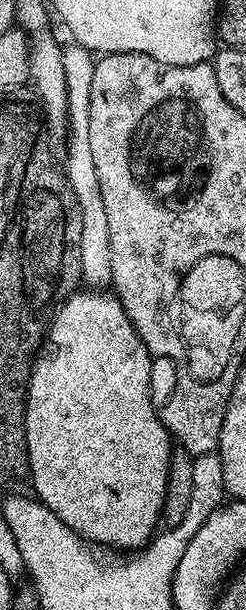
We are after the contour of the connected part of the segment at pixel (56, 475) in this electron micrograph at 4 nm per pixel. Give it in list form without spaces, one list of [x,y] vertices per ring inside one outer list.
[[[76,291],[68,301],[59,306],[58,323],[52,329],[52,341],[46,343],[48,357],[44,365],[32,367],[32,375],[28,378],[27,405],[25,407],[25,447],[28,451],[28,473],[32,485],[36,488],[35,496],[66,527],[70,527],[89,543],[103,545],[113,551],[135,551],[144,548],[152,540],[162,521],[164,496],[166,495],[166,479],[168,478],[168,460],[174,448],[170,440],[168,428],[160,422],[157,402],[152,402],[152,364],[154,358],[144,346],[138,331],[132,326],[128,312],[122,307],[120,298],[108,291]]]

